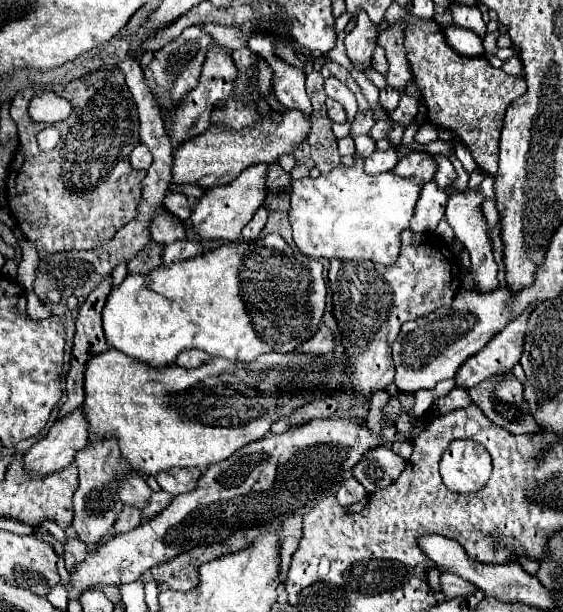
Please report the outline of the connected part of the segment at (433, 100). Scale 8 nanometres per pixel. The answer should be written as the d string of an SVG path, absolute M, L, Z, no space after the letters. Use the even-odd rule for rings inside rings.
M411 16L405 30L407 60L415 84L427 106L429 122L453 132L473 154L477 166L489 176L497 174L499 136L507 106L525 94L525 78L509 76L489 64L485 56L461 56L449 48L441 26L435 20Z

